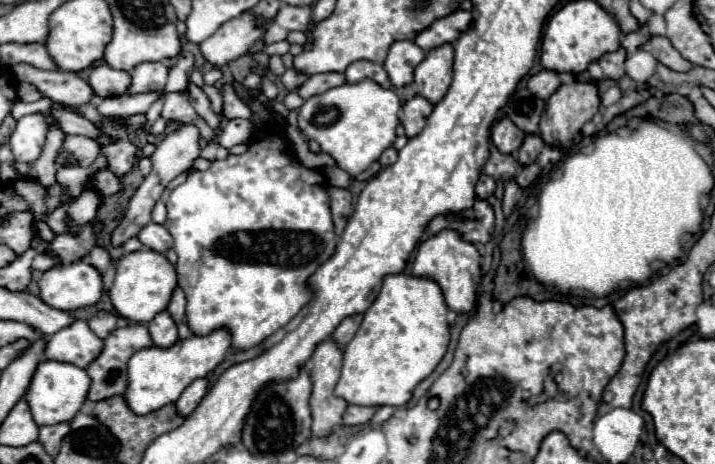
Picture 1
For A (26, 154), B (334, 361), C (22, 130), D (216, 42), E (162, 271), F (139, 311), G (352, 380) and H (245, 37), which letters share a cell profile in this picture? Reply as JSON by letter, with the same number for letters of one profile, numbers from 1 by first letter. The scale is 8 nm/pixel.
{"A":1,"B":2,"C":1,"D":3,"E":4,"F":4,"G":5,"H":3}

